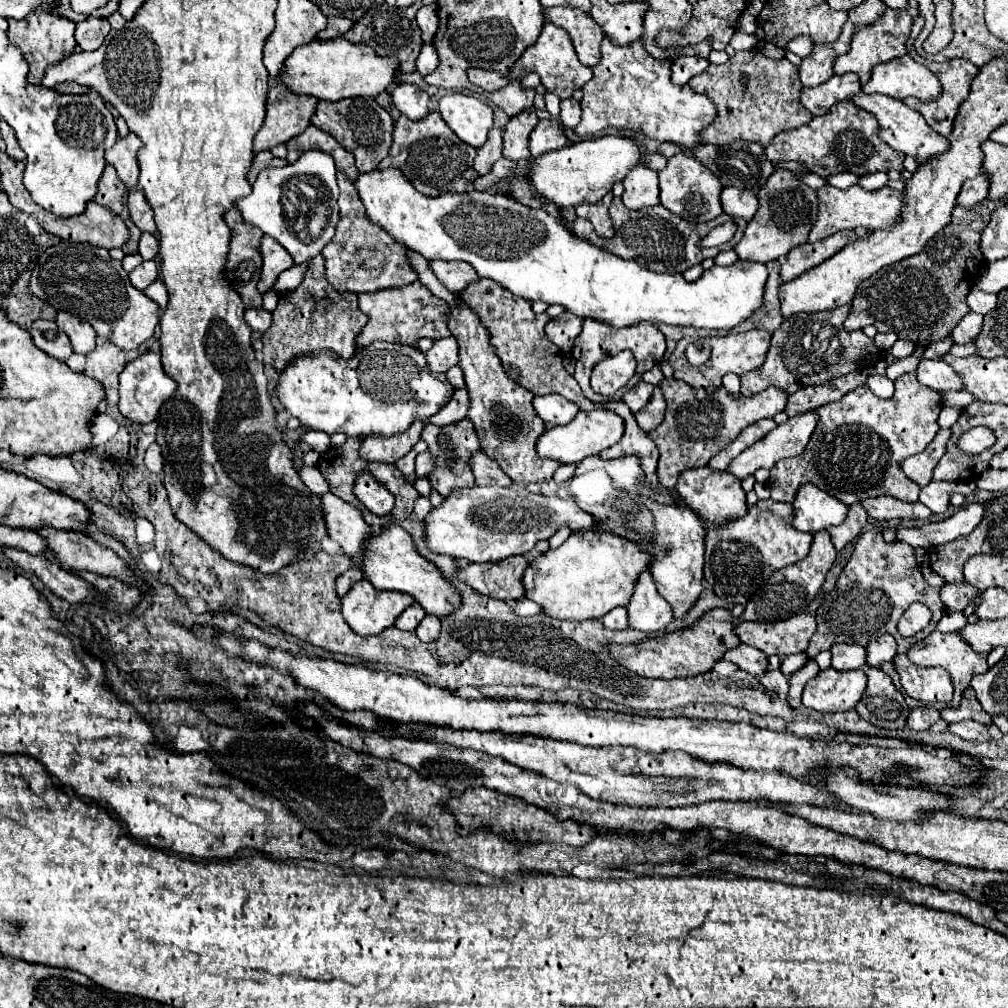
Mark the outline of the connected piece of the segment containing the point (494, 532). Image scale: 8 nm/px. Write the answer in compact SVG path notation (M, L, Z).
M512 484L508 488L502 486L472 486L472 488L460 488L444 498L444 502L438 508L432 508L428 516L424 518L424 542L426 546L436 554L446 554L456 560L468 560L468 562L498 562L510 556L522 556L534 548L538 540L550 538L560 528L572 528L574 532L596 528L598 522L586 514L582 508L576 506L572 498L560 500L560 498L548 498L542 494L530 494L526 492L526 486Z

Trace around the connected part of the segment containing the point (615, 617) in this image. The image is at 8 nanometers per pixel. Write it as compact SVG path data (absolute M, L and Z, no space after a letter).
M614 608L606 616L602 616L602 624L610 630L624 630L628 628L628 616L626 608Z

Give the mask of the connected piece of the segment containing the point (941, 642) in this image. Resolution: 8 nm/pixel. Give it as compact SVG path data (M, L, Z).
M938 630L932 632L928 638L912 644L912 646L908 648L906 656L908 656L908 660L912 660L912 662L918 664L918 666L942 666L942 668L950 674L952 686L954 686L954 698L952 698L952 702L948 704L950 708L954 708L954 706L960 704L962 692L964 692L964 688L968 688L972 676L982 674L982 672L988 670L986 654L974 652L958 634L944 634L944 632L938 632Z

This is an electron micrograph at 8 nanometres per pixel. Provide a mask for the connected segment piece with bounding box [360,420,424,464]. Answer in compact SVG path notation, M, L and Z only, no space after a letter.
M416 420L408 432L400 436L366 436L360 446L360 456L368 462L386 462L394 464L398 458L408 454L412 446L420 440L420 432L424 428L422 420Z

